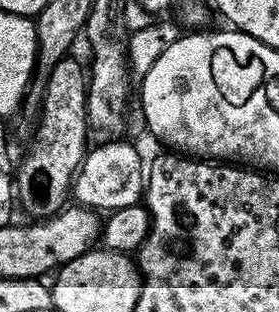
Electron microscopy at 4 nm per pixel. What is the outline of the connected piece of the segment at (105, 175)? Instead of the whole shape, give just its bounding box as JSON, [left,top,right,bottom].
[71,138,146,212]

